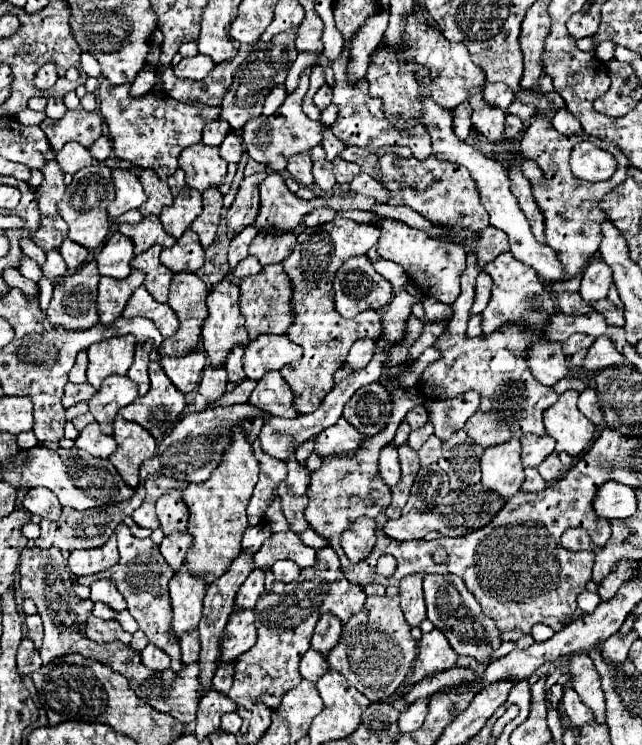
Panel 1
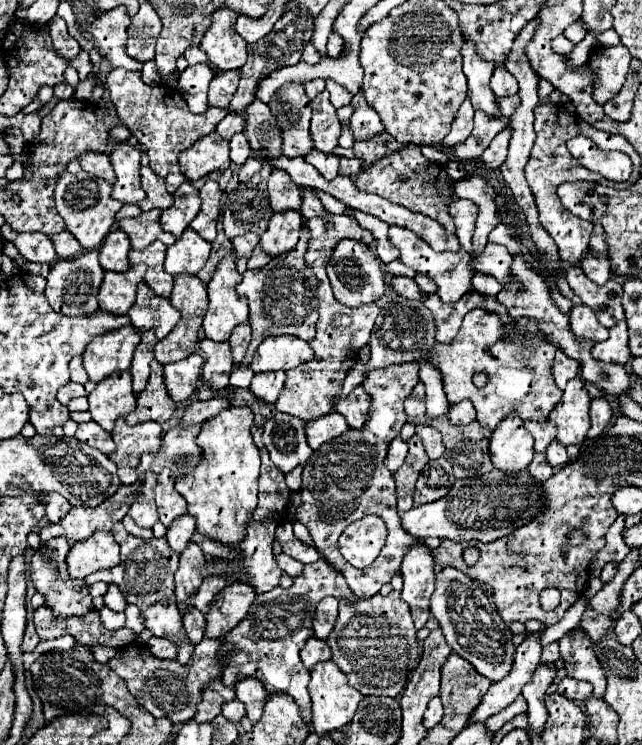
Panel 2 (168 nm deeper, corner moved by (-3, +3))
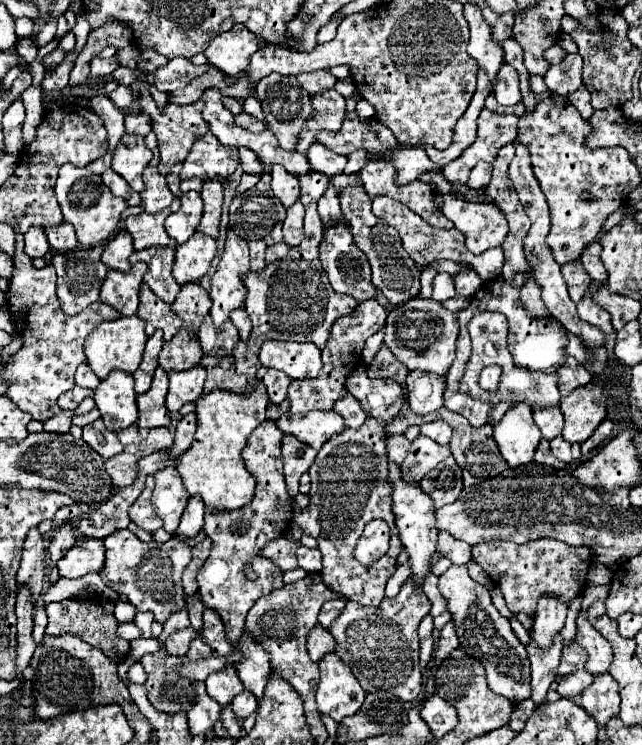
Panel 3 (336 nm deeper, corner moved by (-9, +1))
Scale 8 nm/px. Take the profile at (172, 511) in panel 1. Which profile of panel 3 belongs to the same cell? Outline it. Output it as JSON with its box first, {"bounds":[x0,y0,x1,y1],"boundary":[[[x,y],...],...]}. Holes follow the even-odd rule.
{"bounds":[151,467,189,533],"boundary":[[[165,467],[155,473],[155,489],[151,503],[157,515],[163,519],[167,533],[177,531],[187,501],[189,501],[189,493],[185,491],[175,467]]]}

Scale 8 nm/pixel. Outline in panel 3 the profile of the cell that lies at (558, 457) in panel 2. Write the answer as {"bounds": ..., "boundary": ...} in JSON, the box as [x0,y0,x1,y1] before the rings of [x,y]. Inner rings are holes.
{"bounds":[551,437,573,463],"boundary":[[[557,437],[557,439],[551,441],[551,451],[553,451],[553,455],[555,455],[559,461],[563,461],[563,463],[571,463],[571,461],[573,461],[573,459],[571,459],[571,445],[569,445],[563,437]]]}

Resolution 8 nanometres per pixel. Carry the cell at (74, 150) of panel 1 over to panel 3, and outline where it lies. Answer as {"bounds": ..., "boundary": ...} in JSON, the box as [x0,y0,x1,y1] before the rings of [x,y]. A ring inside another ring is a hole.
{"bounds":[101,169,139,205],"boundary":[[[107,169],[101,177],[103,177],[103,183],[111,189],[111,193],[115,197],[125,199],[129,205],[137,205],[139,203],[139,195],[133,193],[133,189],[127,185],[127,181],[121,175],[117,175],[113,169]]]}

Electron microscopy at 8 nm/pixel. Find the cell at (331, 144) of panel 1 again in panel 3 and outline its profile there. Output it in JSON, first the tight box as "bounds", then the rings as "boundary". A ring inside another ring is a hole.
{"bounds":[297,91,345,153],"boundary":[[[329,91],[329,95],[315,95],[313,97],[313,115],[299,135],[297,151],[307,153],[309,147],[317,141],[317,133],[321,129],[339,131],[343,115],[345,115],[343,95],[339,95],[337,91]]]}

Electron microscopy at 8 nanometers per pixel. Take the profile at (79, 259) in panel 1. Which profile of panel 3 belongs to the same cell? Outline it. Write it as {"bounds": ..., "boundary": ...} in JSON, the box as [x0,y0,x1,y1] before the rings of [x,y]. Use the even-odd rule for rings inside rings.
{"bounds":[45,223,77,253],"boundary":[[[63,223],[61,227],[51,227],[45,233],[47,233],[51,249],[57,253],[67,253],[77,247],[75,231],[73,231],[73,227],[69,227],[69,223]]]}

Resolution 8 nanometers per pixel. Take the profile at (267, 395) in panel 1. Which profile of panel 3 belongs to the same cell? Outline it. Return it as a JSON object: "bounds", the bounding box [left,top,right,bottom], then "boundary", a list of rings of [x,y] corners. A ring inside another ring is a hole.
{"bounds":[263,369,291,403],"boundary":[[[267,369],[265,377],[263,377],[263,383],[267,387],[271,403],[281,403],[287,397],[287,387],[289,387],[291,379],[285,373],[281,373],[281,371]]]}

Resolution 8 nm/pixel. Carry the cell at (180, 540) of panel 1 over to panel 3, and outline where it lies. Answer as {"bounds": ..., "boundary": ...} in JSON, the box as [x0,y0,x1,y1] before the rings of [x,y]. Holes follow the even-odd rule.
{"bounds":[177,497,205,539],"boundary":[[[191,497],[189,503],[187,503],[187,509],[185,509],[183,517],[181,517],[177,533],[181,537],[187,537],[187,539],[195,537],[203,529],[203,515],[205,515],[205,505],[201,503],[201,499]]]}

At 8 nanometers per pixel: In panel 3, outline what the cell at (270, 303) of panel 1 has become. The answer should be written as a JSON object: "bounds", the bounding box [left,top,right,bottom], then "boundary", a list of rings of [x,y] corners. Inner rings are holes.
{"bounds":[235,203,357,377],"boundary":[[[317,203],[305,213],[305,239],[301,245],[289,251],[289,259],[279,259],[261,271],[251,271],[243,275],[243,285],[247,287],[245,311],[253,323],[253,333],[247,343],[239,343],[235,351],[235,371],[237,375],[255,377],[261,367],[257,355],[261,343],[267,339],[279,341],[311,341],[319,349],[325,347],[329,339],[329,329],[341,315],[349,315],[357,301],[349,295],[339,295],[329,285],[329,279],[319,261],[319,245],[323,239],[323,225],[317,215]]]}

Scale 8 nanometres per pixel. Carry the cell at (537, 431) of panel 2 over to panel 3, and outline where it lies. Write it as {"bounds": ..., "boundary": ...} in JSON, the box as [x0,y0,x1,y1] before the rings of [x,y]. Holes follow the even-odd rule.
{"bounds":[533,407,563,441],"boundary":[[[537,407],[533,411],[533,419],[537,423],[537,427],[541,429],[543,433],[543,439],[551,441],[555,437],[561,435],[561,429],[563,429],[563,415],[561,415],[561,409],[559,407]]]}

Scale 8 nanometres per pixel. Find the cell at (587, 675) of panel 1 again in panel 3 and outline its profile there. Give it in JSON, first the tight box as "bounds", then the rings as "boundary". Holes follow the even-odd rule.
{"bounds":[575,613,613,675],"boundary":[[[579,613],[579,617],[577,617],[577,637],[575,637],[575,641],[587,651],[585,671],[593,673],[593,675],[607,673],[611,659],[613,659],[613,649],[601,637],[601,633],[587,621],[587,613]]]}

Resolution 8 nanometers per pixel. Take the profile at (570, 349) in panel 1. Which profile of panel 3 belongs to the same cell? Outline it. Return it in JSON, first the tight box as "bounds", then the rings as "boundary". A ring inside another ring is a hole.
{"bounds":[577,289,617,353],"boundary":[[[587,289],[583,301],[577,305],[579,317],[581,317],[583,321],[587,321],[589,325],[593,325],[593,327],[597,327],[597,329],[603,331],[603,335],[605,335],[605,347],[607,347],[609,353],[613,353],[615,339],[617,339],[617,331],[615,331],[613,325],[611,325],[611,315],[605,313],[601,307],[597,307],[597,305],[589,299],[589,293],[591,293],[591,291]]]}

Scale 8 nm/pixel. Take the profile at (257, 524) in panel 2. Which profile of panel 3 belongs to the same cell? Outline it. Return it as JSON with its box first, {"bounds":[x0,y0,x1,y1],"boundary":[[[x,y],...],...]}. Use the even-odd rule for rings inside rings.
{"bounds":[197,421,293,701],"boundary":[[[263,421],[249,435],[243,457],[245,457],[245,463],[249,465],[249,471],[257,479],[253,503],[249,507],[243,507],[241,511],[231,511],[229,515],[213,515],[213,511],[207,509],[203,529],[211,537],[213,545],[211,545],[211,555],[207,557],[205,565],[201,567],[197,575],[199,595],[203,599],[203,605],[219,611],[225,623],[227,635],[233,641],[233,647],[241,647],[243,651],[243,661],[235,669],[243,687],[251,691],[257,701],[261,701],[263,689],[271,675],[269,655],[265,655],[265,649],[257,641],[249,639],[249,635],[241,635],[241,631],[245,625],[245,615],[255,605],[255,601],[263,595],[269,595],[273,589],[283,587],[283,571],[275,563],[271,563],[271,559],[261,555],[261,549],[269,541],[285,533],[293,517],[293,501],[283,479],[281,437],[283,433],[273,421]],[[245,565],[257,573],[257,579],[245,577]]]}

